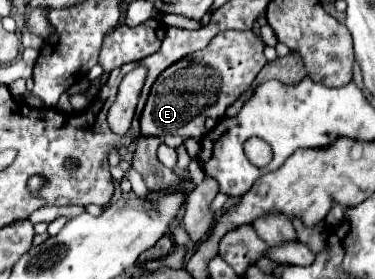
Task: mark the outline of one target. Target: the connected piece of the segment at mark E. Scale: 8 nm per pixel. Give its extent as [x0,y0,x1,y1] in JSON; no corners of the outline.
[141,29,265,137]

